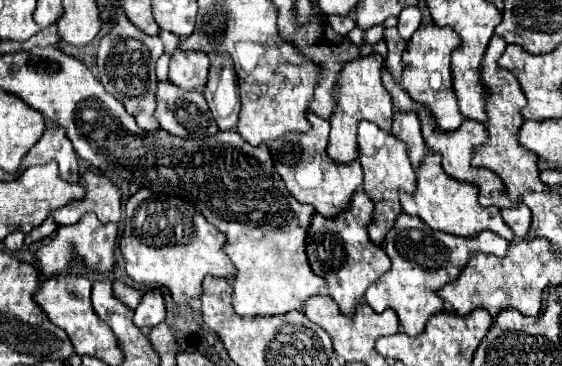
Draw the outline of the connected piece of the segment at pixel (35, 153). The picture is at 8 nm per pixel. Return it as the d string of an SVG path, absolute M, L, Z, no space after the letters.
M60 126L44 130L40 142L36 142L36 146L24 157L19 169L25 170L30 166L46 164L50 160L58 162L60 178L64 178L66 182L78 180L78 176L80 176L78 156L74 152L72 142L66 138L66 134Z

